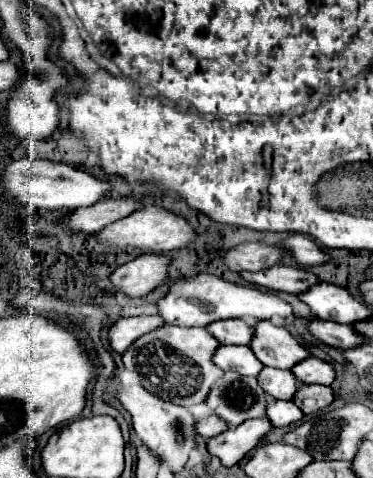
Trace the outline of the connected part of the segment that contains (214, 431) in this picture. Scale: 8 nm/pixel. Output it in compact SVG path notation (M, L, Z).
M210 415L210 417L200 419L200 421L196 423L196 431L198 431L202 437L206 437L206 439L216 437L216 435L220 435L220 433L226 431L226 429L228 429L228 423L226 423L224 419L216 419L216 415Z

